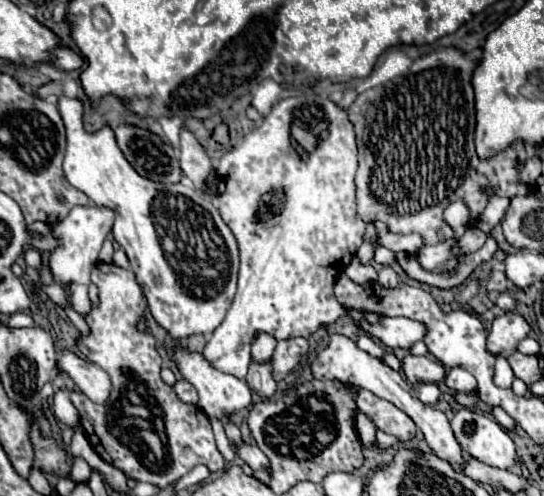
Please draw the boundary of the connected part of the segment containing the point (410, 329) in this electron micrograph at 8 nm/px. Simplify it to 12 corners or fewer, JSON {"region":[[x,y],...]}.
{"region":[[382,318],[374,326],[362,320],[360,328],[386,348],[404,348],[428,332],[410,318]]}

